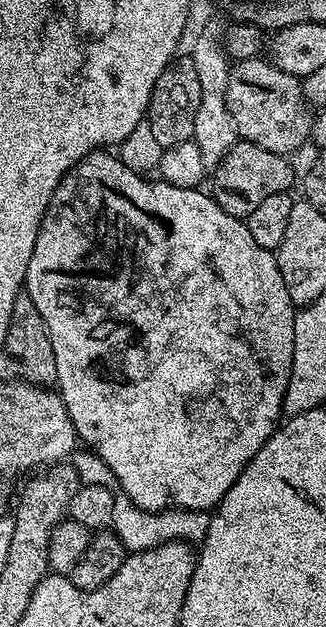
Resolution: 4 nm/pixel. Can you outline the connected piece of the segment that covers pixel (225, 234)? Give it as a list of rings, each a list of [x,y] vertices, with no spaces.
[[[106,149],[92,150],[90,154],[86,154],[65,175],[49,200],[49,208],[45,212],[45,216],[41,220],[41,228],[37,232],[37,244],[33,244],[33,256],[29,256],[25,293],[37,304],[41,318],[45,320],[45,326],[53,344],[57,393],[63,398],[65,408],[73,420],[75,433],[81,439],[84,447],[90,448],[98,458],[105,460],[108,471],[113,475],[113,478],[115,474],[116,480],[119,481],[120,487],[118,486],[118,489],[120,491],[123,489],[127,493],[126,497],[129,501],[134,506],[138,506],[140,510],[154,512],[178,508],[211,512],[219,505],[225,492],[229,492],[229,488],[237,480],[237,476],[241,476],[241,472],[249,464],[249,460],[253,460],[255,453],[268,442],[273,436],[273,432],[278,430],[281,425],[281,419],[284,417],[283,400],[287,397],[287,385],[291,379],[291,369],[293,368],[293,324],[297,307],[289,296],[289,288],[285,288],[285,276],[281,276],[281,268],[277,264],[274,253],[255,243],[244,219],[229,216],[229,212],[225,212],[225,208],[218,206],[210,193],[204,192],[202,194],[202,189],[177,188],[173,184],[163,182],[161,186],[163,190],[155,190],[154,184],[146,182],[143,178],[146,177],[140,171],[130,170],[114,153],[108,152]]]

